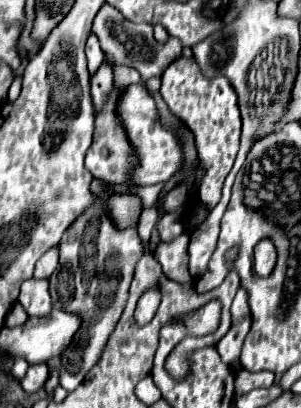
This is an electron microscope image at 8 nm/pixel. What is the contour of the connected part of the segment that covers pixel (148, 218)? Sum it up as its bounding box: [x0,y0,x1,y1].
[138,208,158,250]

